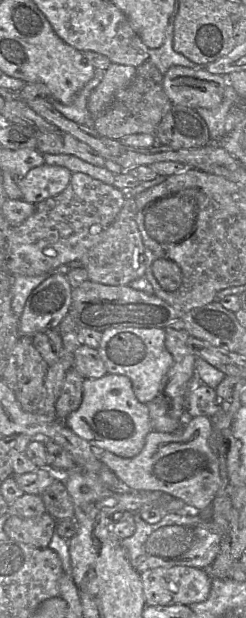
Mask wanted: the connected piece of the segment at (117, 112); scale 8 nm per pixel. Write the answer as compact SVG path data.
M149 59L136 67L130 84L117 93L111 106L94 122L94 129L106 138L121 142L133 134L155 135L156 129L173 104L163 89L164 76Z

